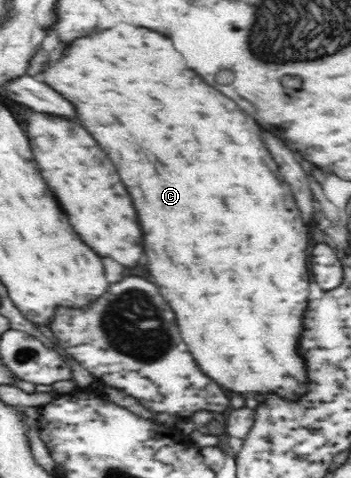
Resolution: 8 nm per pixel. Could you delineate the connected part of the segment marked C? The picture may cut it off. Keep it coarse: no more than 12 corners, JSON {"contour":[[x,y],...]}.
{"contour":[[119,24],[43,80],[127,184],[203,374],[309,392],[261,130]]}

